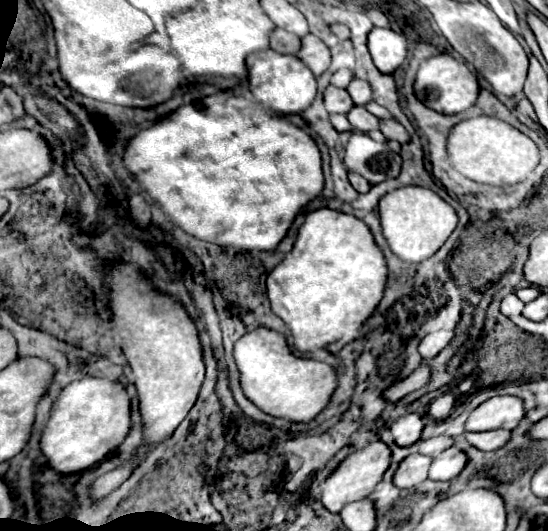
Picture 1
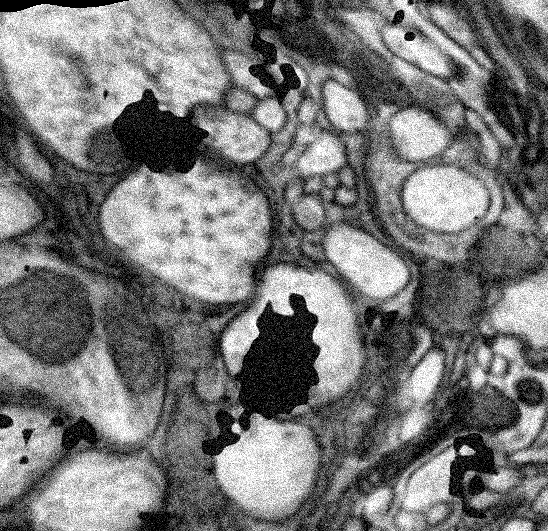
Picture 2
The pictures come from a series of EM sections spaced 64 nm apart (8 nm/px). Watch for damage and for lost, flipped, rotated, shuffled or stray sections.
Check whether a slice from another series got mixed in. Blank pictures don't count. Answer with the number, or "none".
none

